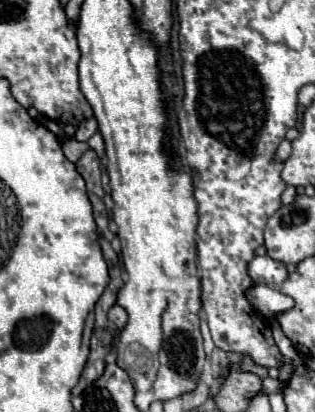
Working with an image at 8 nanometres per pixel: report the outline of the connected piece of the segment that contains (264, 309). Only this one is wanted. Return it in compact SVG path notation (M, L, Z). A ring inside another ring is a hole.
M251 286L247 290L247 300L251 302L251 306L263 314L263 316L275 316L277 312L283 312L283 310L289 310L293 308L293 298L281 294L279 290L275 288L269 288L269 286Z

